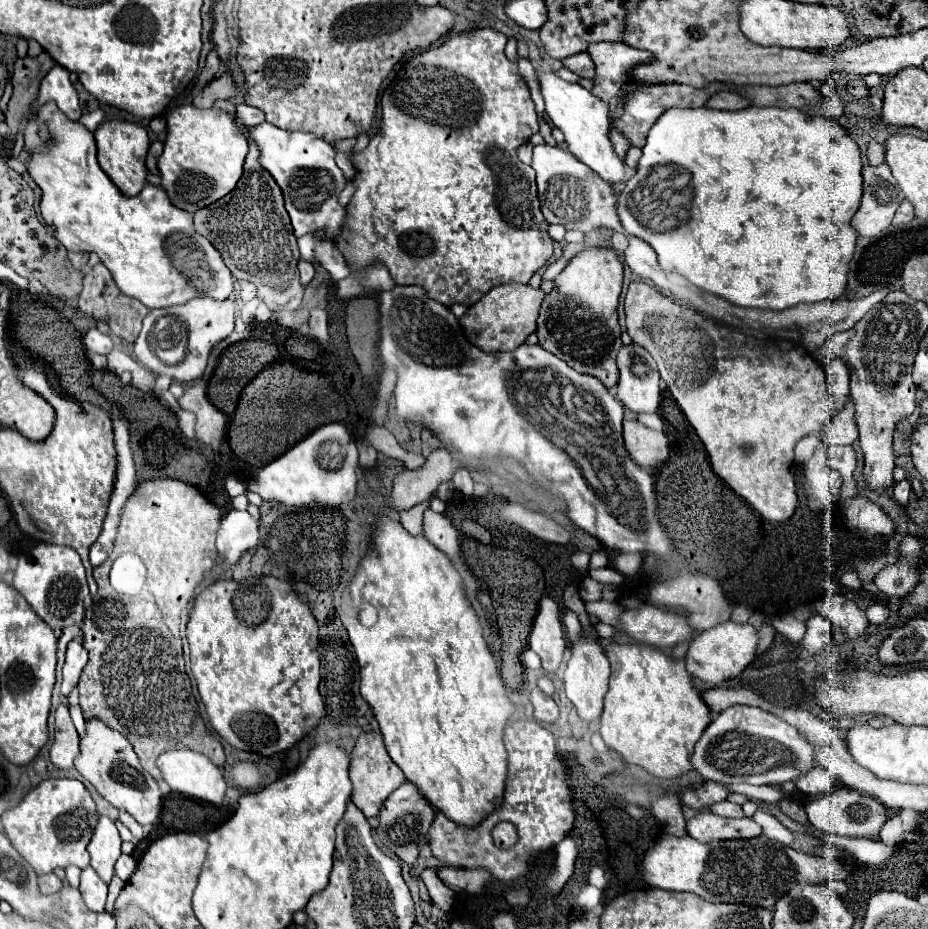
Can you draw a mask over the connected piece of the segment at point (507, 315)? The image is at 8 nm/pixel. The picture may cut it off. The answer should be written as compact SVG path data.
M528 284L496 286L468 308L468 312L460 318L460 326L464 330L464 336L480 350L510 352L516 350L528 338L528 334L536 332L536 318L542 300L544 300L544 292L534 290Z

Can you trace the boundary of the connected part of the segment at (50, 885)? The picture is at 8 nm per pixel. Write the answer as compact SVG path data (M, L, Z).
M42 874L38 876L38 888L42 894L56 894L62 888L62 882L56 874Z

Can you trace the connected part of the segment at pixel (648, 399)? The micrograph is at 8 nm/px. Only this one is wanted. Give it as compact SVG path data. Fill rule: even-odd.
M630 344L618 352L620 380L616 398L634 414L654 414L660 404L660 374L654 358L640 346Z

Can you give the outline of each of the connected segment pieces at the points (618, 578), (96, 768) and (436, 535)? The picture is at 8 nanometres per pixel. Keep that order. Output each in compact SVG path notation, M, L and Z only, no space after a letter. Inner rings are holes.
M606 566L606 568L598 568L598 570L590 570L590 578L598 580L598 582L606 582L606 584L622 584L624 576L612 568L612 566Z
M86 718L86 732L80 736L80 754L74 760L76 770L120 812L132 814L140 824L152 824L160 812L160 788L156 780L140 766L130 742L98 718Z
M426 510L426 514L424 514L424 536L430 542L434 542L434 546L440 548L450 558L458 554L458 536L456 536L452 522L446 516L436 514L432 510Z

